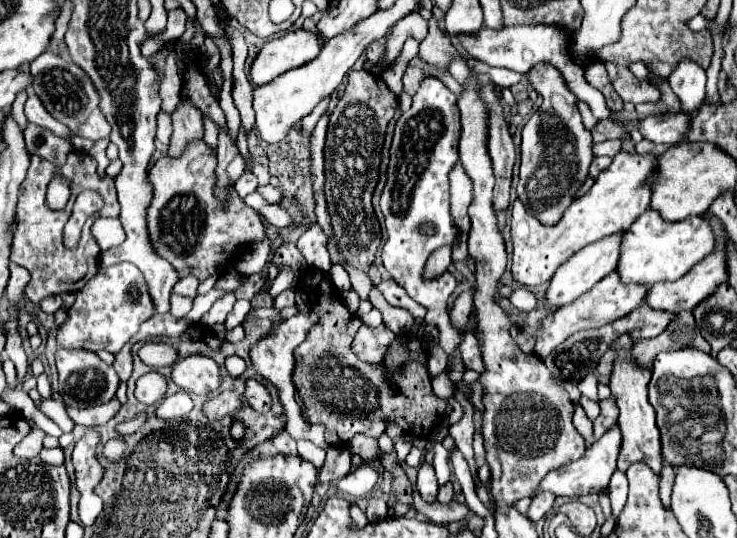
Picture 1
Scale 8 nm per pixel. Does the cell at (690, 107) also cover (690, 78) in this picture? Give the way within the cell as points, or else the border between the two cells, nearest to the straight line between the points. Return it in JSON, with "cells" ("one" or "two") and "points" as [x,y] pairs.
{"cells":"one","points":[[690,93]]}

